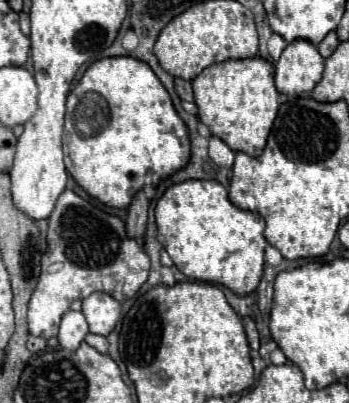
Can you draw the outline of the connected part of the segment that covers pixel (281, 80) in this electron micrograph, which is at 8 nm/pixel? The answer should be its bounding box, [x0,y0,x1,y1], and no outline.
[275,40,323,96]

